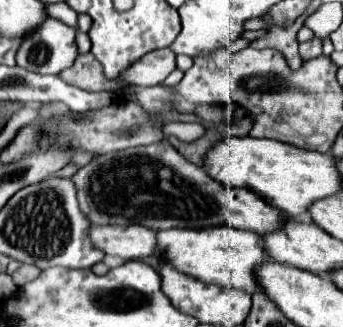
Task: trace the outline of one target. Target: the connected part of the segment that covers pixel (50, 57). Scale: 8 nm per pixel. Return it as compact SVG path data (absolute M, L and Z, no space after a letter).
M47 16L43 24L35 26L21 42L17 50L17 66L23 66L27 70L39 72L39 74L59 74L65 68L69 68L77 58L77 46L75 46L75 28Z

